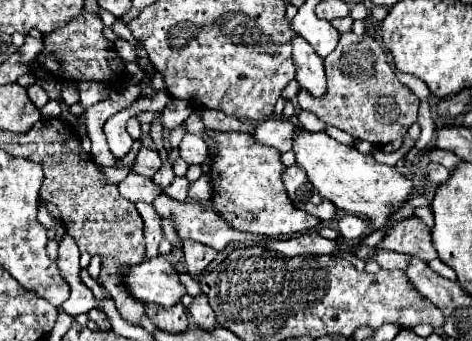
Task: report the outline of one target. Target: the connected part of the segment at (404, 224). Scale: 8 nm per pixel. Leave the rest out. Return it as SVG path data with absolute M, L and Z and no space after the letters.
M417 216L399 220L385 234L385 238L379 242L379 246L393 250L393 252L417 256L423 262L437 258L437 252L433 252L433 246L431 246L431 232L429 232L427 224Z

